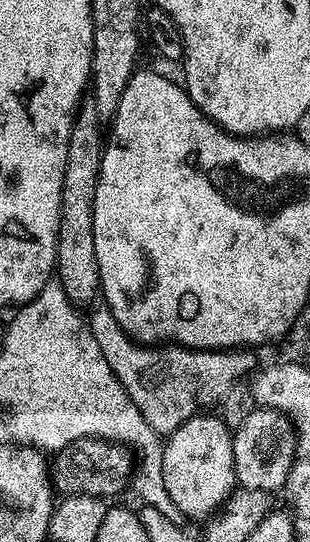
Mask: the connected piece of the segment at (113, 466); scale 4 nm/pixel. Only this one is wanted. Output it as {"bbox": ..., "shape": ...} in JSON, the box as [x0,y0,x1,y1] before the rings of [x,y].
{"bbox":[52,438,135,498],"shape":[[[97,438],[77,440],[53,453],[52,487],[62,498],[68,496],[107,498],[106,496],[114,496],[125,488],[127,491],[135,468],[135,457],[123,445]]]}

